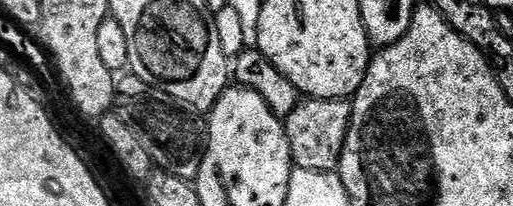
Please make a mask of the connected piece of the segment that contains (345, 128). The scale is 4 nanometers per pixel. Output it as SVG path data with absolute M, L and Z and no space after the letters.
M303 98L298 108L285 116L284 126L290 142L290 157L303 171L337 172L347 135L352 131L352 107L341 99Z

